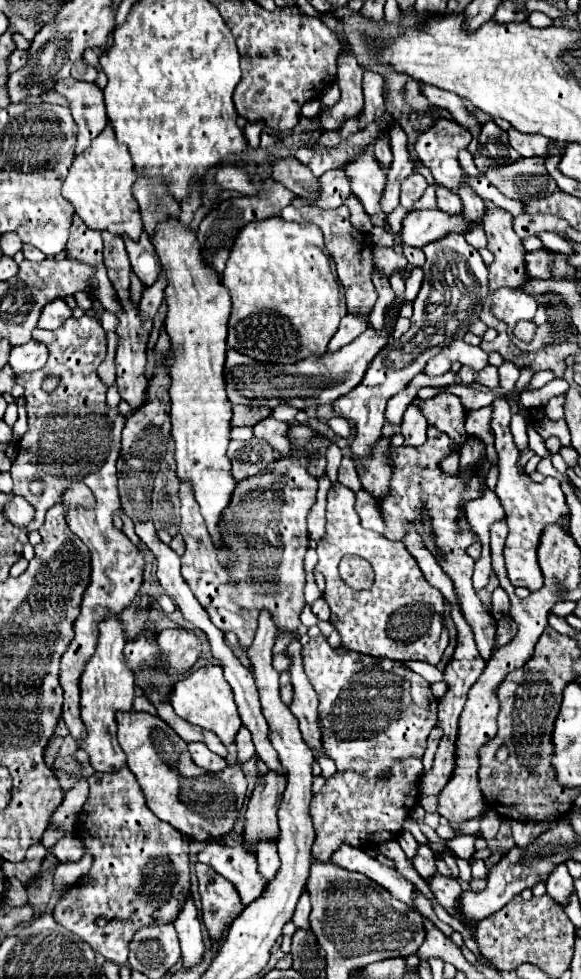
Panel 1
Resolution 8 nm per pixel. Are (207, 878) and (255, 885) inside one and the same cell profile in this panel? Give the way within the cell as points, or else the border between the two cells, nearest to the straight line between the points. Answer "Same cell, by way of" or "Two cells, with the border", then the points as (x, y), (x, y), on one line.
Two cells, with the border (197, 863), (207, 864), (218, 874), (234, 883), (239, 899), (241, 899), (244, 906)

